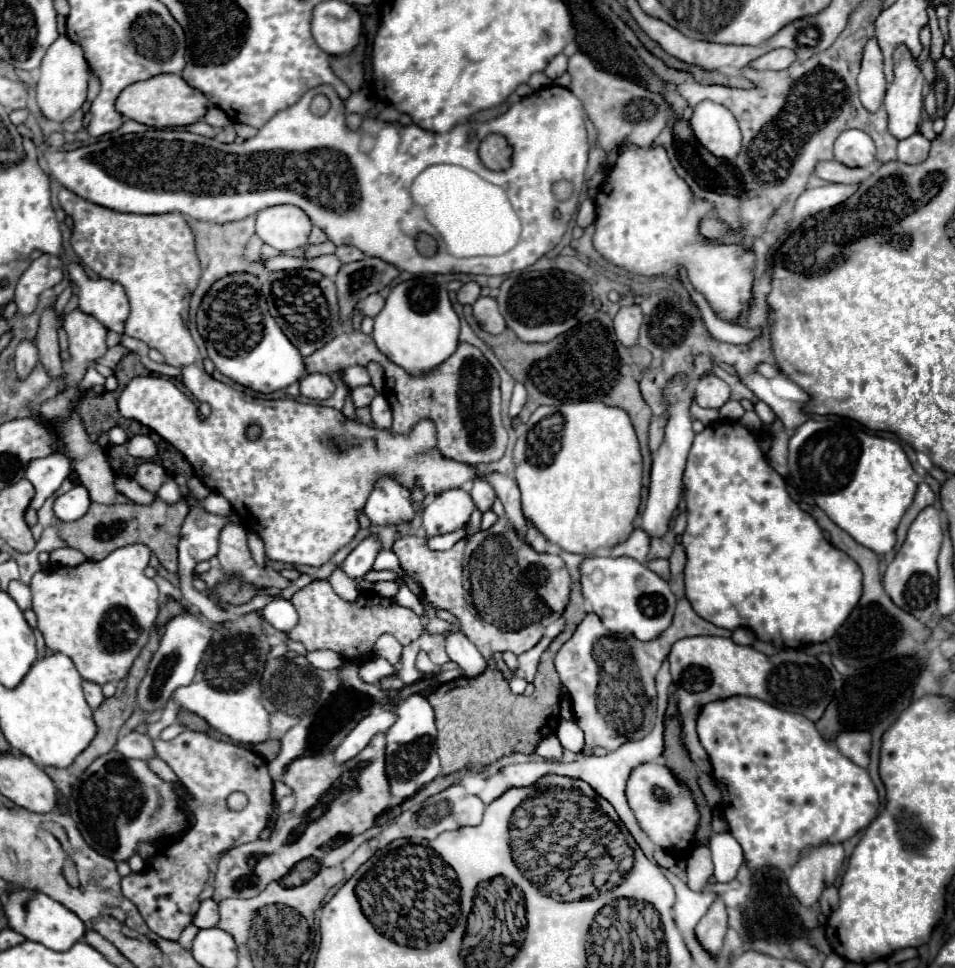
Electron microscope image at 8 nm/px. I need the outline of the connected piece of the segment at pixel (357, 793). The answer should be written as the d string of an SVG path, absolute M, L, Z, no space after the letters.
M377 734L361 754L345 764L337 764L333 752L301 756L287 766L283 782L295 792L295 808L279 814L267 840L235 846L221 856L215 876L215 902L223 898L257 896L269 882L281 880L299 860L313 856L313 852L331 838L339 834L363 834L381 814L391 810L391 790L385 772L385 736Z

